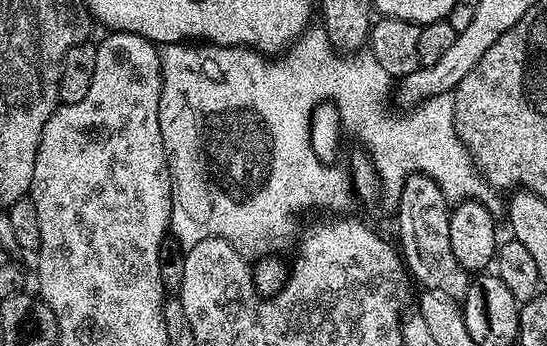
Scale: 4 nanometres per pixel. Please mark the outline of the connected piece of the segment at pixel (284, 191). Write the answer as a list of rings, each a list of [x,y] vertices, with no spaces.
[[[310,26],[303,31],[302,35],[286,49],[281,58],[267,58],[263,53],[255,52],[253,48],[229,48],[223,44],[208,44],[205,42],[183,42],[180,44],[168,44],[161,49],[162,58],[162,93],[160,94],[160,134],[164,138],[164,150],[170,163],[170,196],[172,206],[170,207],[170,232],[173,239],[183,249],[196,246],[196,242],[204,242],[204,238],[224,238],[235,246],[242,244],[254,244],[257,240],[265,238],[269,232],[274,232],[289,216],[302,212],[305,208],[335,208],[335,213],[342,214],[352,199],[352,185],[347,173],[341,172],[338,166],[327,166],[312,150],[310,141],[310,116],[314,113],[314,107],[323,102],[334,103],[338,107],[338,113],[342,119],[342,131],[347,137],[355,136],[357,142],[370,154],[372,162],[378,171],[381,180],[381,195],[386,198],[390,206],[397,205],[405,180],[414,173],[422,173],[428,178],[435,180],[436,185],[444,194],[444,198],[450,205],[459,204],[462,200],[480,202],[480,206],[488,206],[490,213],[495,218],[505,213],[508,204],[503,193],[487,182],[486,177],[478,170],[470,151],[466,149],[462,139],[458,137],[458,131],[454,125],[454,94],[445,92],[439,96],[431,96],[417,105],[415,112],[407,116],[389,116],[386,113],[386,83],[388,77],[384,66],[376,62],[374,55],[369,50],[359,51],[357,54],[343,54],[335,49],[326,36],[325,31],[318,26]]]

